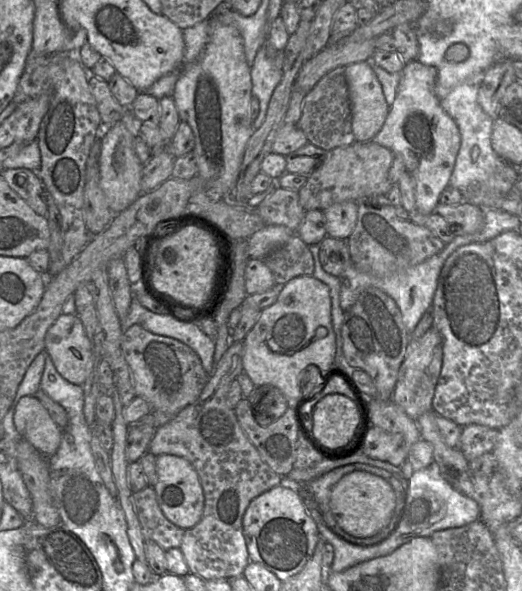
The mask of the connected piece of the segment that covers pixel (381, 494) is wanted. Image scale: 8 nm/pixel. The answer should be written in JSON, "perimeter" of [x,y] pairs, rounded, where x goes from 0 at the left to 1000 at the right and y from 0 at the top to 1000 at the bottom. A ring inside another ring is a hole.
{"perimeter":[[[692,795],[659,804],[632,836],[632,860],[648,888],[684,910],[728,902],[745,887],[757,856],[759,838],[751,822],[732,807]]]}

